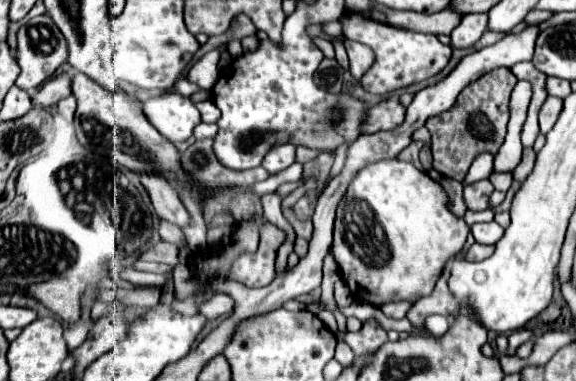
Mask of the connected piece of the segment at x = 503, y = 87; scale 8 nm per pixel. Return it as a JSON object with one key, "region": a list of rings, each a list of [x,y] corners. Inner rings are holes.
{"region":[[[495,68],[483,74],[479,80],[471,82],[461,90],[457,102],[451,110],[431,116],[425,126],[431,132],[433,148],[433,168],[447,178],[461,182],[461,176],[467,172],[471,162],[481,154],[497,154],[507,132],[509,122],[509,98],[517,78],[509,68]]]}

